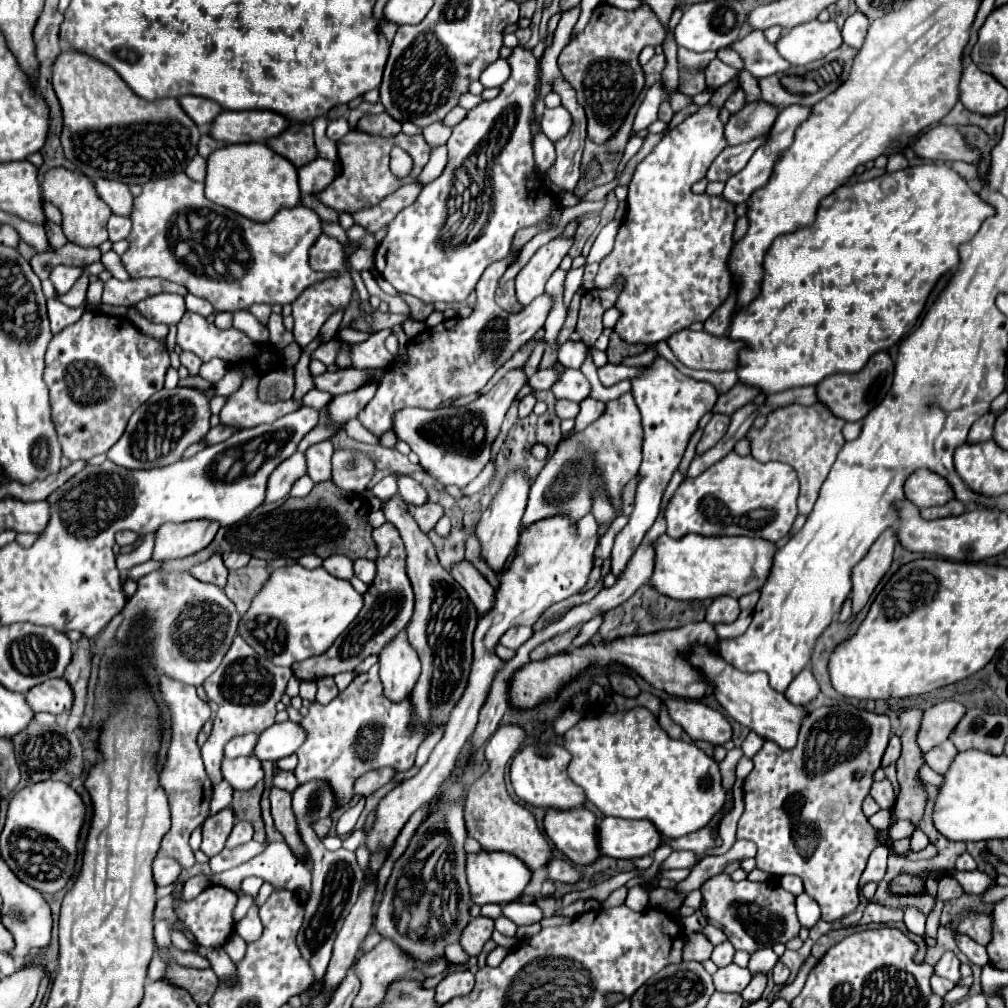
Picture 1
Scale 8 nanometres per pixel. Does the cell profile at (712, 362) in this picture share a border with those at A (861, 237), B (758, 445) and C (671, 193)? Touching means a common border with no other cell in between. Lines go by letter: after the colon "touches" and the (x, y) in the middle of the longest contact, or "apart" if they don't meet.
A: touches (741, 350)
B: apart
C: touches (675, 333)

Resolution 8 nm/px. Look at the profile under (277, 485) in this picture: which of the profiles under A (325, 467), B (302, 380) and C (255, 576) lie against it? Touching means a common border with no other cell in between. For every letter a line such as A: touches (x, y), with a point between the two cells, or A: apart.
A: touches (306, 463)
B: apart
C: apart

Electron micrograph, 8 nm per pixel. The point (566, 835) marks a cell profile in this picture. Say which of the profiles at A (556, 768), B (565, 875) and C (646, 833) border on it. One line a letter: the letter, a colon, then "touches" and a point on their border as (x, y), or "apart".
A: touches (564, 810)
B: touches (569, 861)
C: touches (597, 838)

